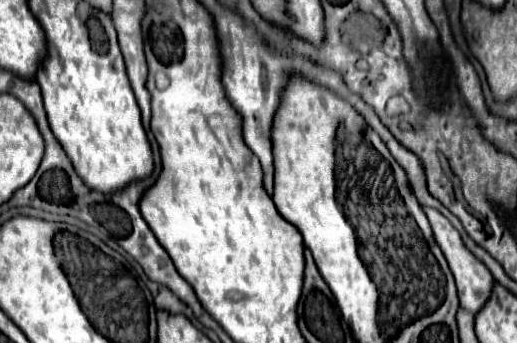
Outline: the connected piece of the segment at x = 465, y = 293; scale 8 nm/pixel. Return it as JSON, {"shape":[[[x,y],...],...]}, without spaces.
{"shape":[[[422,207],[426,209],[426,217],[432,225],[432,231],[434,231],[434,239],[438,241],[448,265],[450,265],[450,271],[454,273],[454,281],[456,281],[456,289],[458,289],[458,299],[460,299],[460,305],[464,309],[468,309],[470,313],[476,313],[490,297],[492,293],[492,285],[494,285],[494,277],[490,275],[490,271],[486,269],[486,265],[482,265],[482,261],[478,261],[478,257],[474,257],[462,243],[460,239],[460,233],[450,225],[450,221],[438,213],[436,209],[430,209],[430,207]]]}

